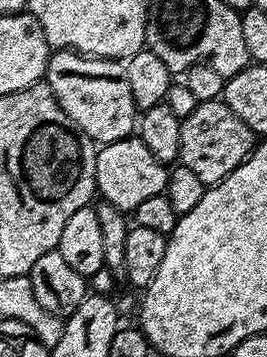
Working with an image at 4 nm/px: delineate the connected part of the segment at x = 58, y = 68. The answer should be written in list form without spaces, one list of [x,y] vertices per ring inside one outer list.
[[[56,49],[48,56],[46,82],[70,121],[90,136],[93,143],[103,145],[127,139],[137,130],[138,110],[130,93],[130,81],[123,62]]]

